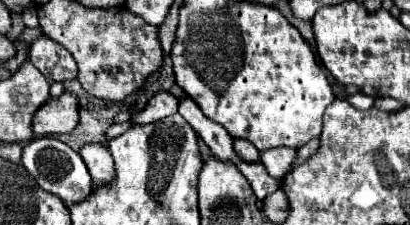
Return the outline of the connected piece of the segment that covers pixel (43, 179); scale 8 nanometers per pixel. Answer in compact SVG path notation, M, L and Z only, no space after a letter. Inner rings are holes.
M44 136L44 138L30 140L24 146L24 152L22 152L22 164L36 178L36 182L40 184L40 188L44 188L46 192L52 192L52 194L60 196L68 206L84 202L92 194L92 190L94 190L90 174L86 170L84 160L80 158L80 154L74 152L64 142L60 142L58 138Z

